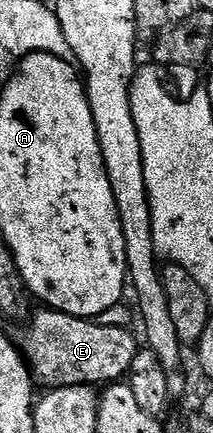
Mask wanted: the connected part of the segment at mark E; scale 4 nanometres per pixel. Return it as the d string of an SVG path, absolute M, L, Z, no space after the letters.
M41 309L35 315L24 324L19 350L32 378L40 386L42 383L42 388L108 385L128 376L139 350L129 327L113 327L110 323L80 319L52 309Z

